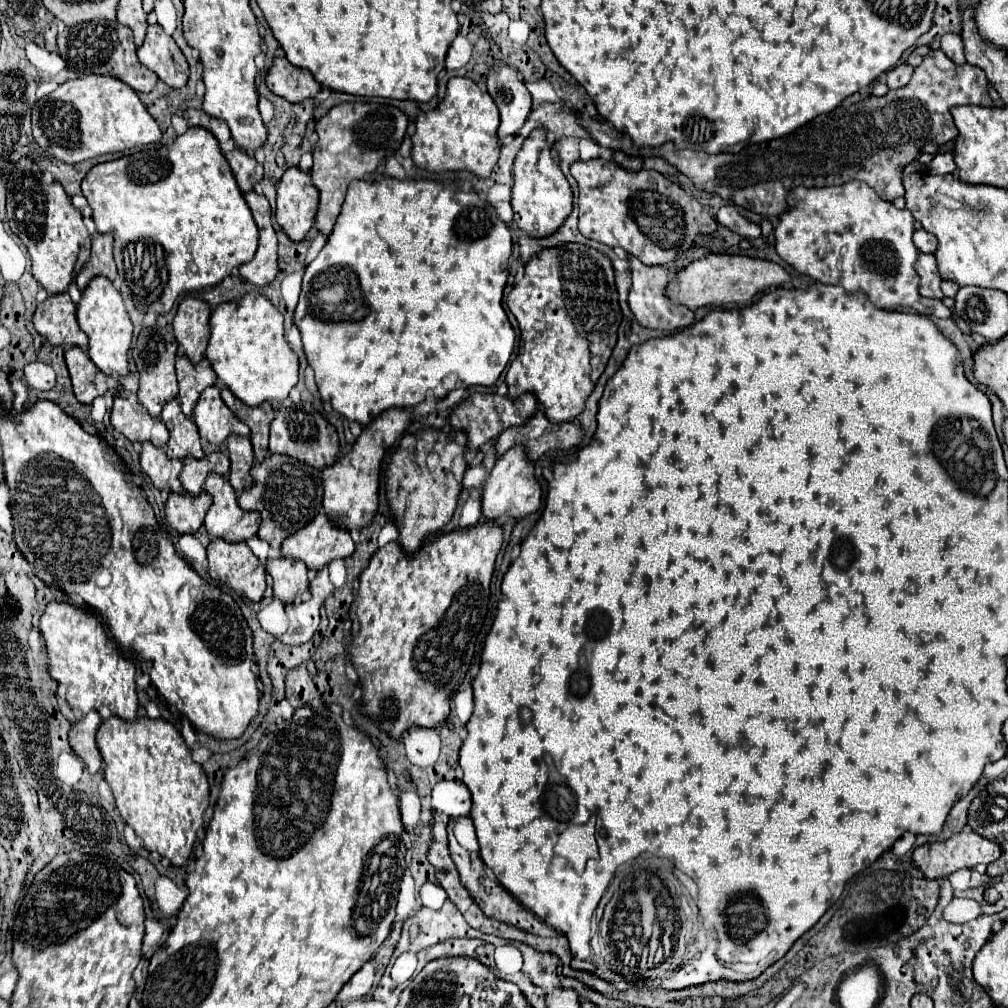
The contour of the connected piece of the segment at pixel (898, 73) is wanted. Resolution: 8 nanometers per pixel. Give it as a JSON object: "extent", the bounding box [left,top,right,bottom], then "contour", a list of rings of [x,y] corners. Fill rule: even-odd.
{"extent":[886,62,914,90],"contour":[[[900,62],[898,66],[894,66],[890,72],[888,72],[888,80],[886,84],[890,86],[890,90],[896,90],[896,88],[902,88],[910,82],[914,74],[914,66],[910,66],[908,62]]]}

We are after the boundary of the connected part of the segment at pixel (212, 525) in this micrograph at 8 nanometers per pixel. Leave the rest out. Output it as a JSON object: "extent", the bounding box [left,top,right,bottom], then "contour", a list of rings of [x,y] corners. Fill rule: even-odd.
{"extent":[204,474,260,542],"contour":[[[210,474],[208,480],[206,480],[206,492],[212,496],[214,504],[210,506],[206,518],[204,518],[204,528],[208,530],[208,534],[212,538],[224,538],[226,542],[246,542],[250,540],[252,536],[256,536],[258,532],[258,526],[260,526],[260,512],[244,512],[240,506],[238,506],[238,498],[236,498],[236,492],[234,488],[228,484],[226,476],[220,476],[220,474]]]}

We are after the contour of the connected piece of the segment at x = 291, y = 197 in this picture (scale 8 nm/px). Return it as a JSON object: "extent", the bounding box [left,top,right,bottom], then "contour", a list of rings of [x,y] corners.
{"extent":[276,166,320,240],"contour":[[[292,166],[284,172],[282,180],[278,182],[276,222],[292,240],[304,240],[314,226],[320,202],[318,196],[320,194],[312,184],[310,172],[304,172],[298,166]]]}

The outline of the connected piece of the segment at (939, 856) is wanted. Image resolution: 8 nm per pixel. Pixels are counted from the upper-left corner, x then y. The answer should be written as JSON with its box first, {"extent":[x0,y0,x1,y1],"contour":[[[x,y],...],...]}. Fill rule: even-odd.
{"extent":[914,832,1000,878],"contour":[[[958,832],[946,842],[934,842],[934,844],[924,844],[914,850],[914,864],[922,868],[926,878],[944,878],[960,868],[976,868],[978,864],[990,864],[1000,856],[1000,846],[976,832]]]}

